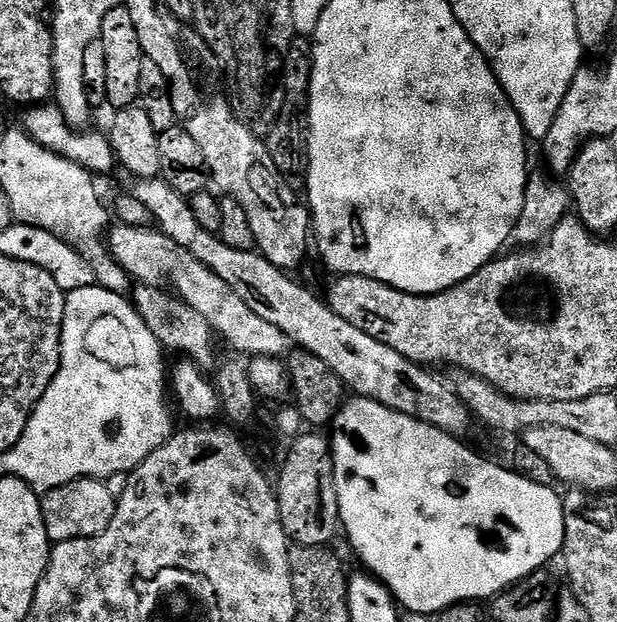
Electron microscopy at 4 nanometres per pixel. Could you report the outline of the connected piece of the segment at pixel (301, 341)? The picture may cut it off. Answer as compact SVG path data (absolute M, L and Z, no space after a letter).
M161 177L138 180L133 184L135 185L132 187L134 198L140 200L140 204L144 204L144 208L148 208L151 219L157 223L162 233L172 240L176 240L176 244L180 244L180 248L192 252L192 256L196 256L196 260L200 260L200 264L204 264L212 272L216 272L216 276L220 276L220 280L224 280L224 284L228 284L228 288L232 288L232 292L236 292L236 296L240 296L240 300L244 300L244 304L248 304L248 308L252 308L252 312L256 312L256 316L268 320L268 324L276 324L276 328L280 328L280 332L284 332L284 336L288 336L295 347L307 350L308 353L324 360L324 364L328 364L328 368L332 368L332 372L336 372L336 376L342 381L342 385L347 391L354 390L350 392L357 397L376 400L380 404L384 404L384 408L392 408L404 416L412 416L432 428L440 428L444 432L448 432L454 438L469 439L470 422L472 423L469 408L460 401L458 395L447 383L445 386L430 371L433 369L416 363L411 358L400 356L400 352L396 352L396 348L388 348L388 344L380 344L380 340L376 340L376 336L368 336L368 332L360 332L360 328L348 324L348 320L344 320L344 316L336 316L336 312L329 304L323 299L321 302L308 287L301 286L287 271L276 268L276 264L269 262L263 254L258 253L257 249L232 248L228 244L224 244L219 235L209 234L207 230L200 228L196 216L192 216L192 208L187 195L173 190Z

